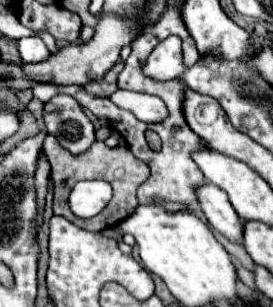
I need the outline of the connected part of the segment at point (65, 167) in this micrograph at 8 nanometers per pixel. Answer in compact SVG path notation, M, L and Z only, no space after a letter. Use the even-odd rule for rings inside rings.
M47 136L45 138L45 144L43 144L43 152L47 154L49 162L51 162L51 180L53 180L53 212L55 214L61 214L65 218L69 218L71 222L75 222L77 226L83 226L85 230L105 230L105 228L111 228L115 226L117 222L125 220L135 208L137 208L137 186L143 184L147 180L147 174L149 174L149 166L143 164L141 160L137 160L131 150L127 146L115 146L115 148L109 148L105 142L95 142L87 152L75 156L75 154L69 154L67 150L63 150L57 142L55 136ZM83 178L99 178L99 180L105 180L113 186L113 198L111 202L93 218L79 218L75 216L69 206L67 206L67 194L69 194L69 188L73 188L77 184L77 180L83 180Z

